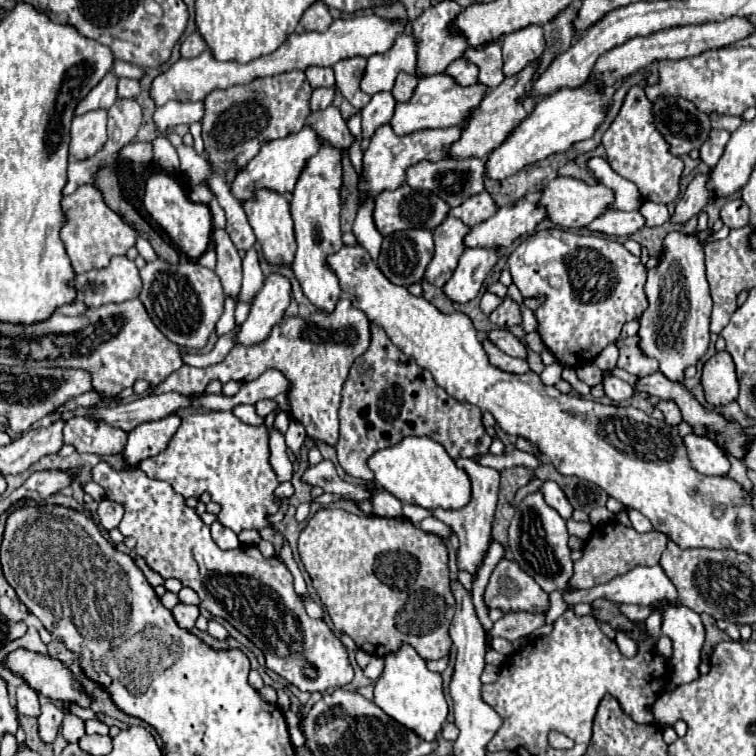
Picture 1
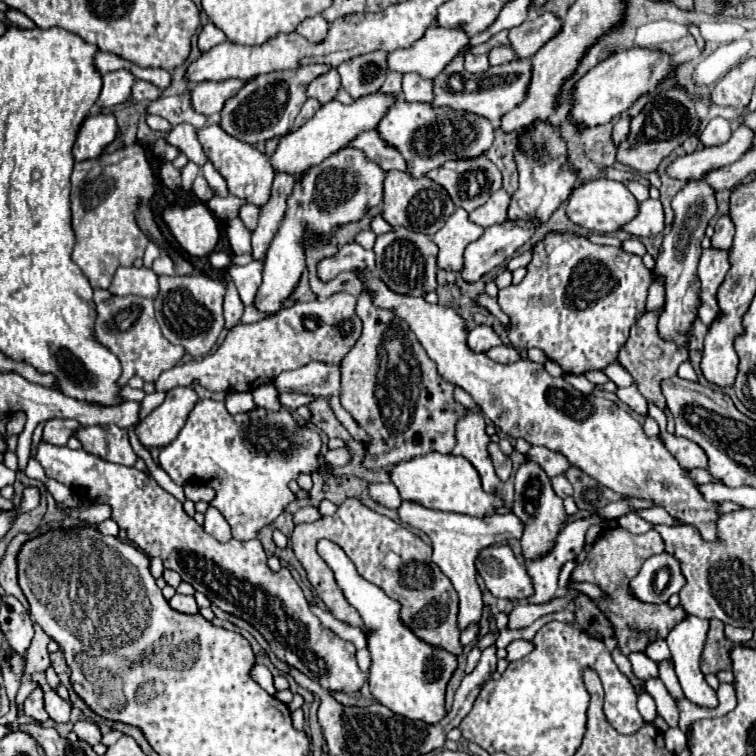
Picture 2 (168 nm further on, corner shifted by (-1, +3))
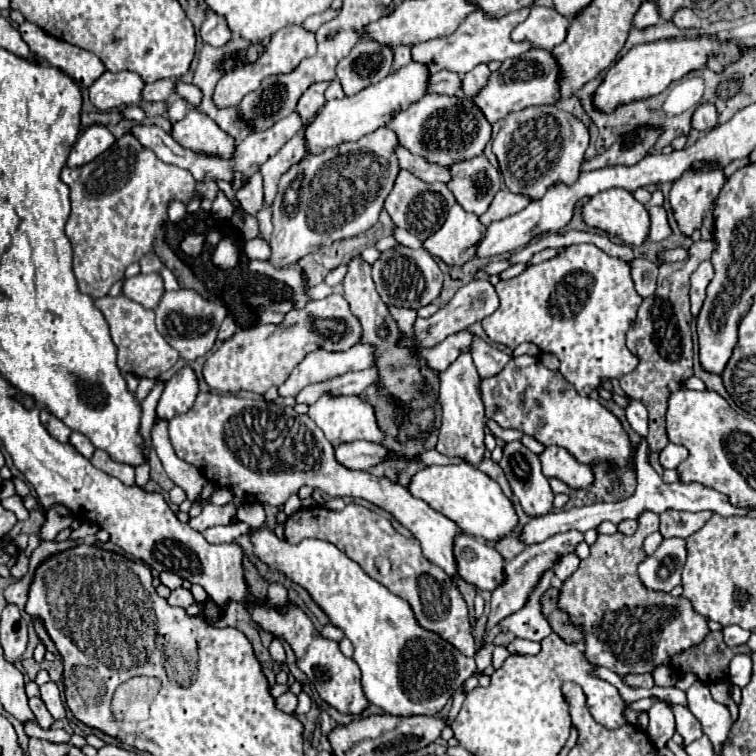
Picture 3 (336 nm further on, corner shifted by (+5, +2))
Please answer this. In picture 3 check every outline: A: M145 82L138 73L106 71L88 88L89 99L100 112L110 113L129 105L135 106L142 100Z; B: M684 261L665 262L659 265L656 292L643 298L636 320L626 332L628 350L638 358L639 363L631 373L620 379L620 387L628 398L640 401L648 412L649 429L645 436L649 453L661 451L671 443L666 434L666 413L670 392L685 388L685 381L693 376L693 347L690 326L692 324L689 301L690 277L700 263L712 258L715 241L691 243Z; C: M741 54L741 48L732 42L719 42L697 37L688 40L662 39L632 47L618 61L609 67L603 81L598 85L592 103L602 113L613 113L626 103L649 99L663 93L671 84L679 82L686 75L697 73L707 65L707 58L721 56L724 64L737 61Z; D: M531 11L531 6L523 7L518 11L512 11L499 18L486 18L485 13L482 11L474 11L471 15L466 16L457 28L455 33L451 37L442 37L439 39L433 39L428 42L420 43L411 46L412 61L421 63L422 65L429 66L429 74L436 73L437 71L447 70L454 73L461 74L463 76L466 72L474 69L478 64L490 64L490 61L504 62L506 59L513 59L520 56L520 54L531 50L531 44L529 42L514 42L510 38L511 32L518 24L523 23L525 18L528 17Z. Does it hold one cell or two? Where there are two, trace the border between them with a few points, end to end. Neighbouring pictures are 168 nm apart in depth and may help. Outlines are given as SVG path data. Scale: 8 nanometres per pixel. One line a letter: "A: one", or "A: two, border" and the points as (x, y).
A: one
B: one
C: one
D: one

